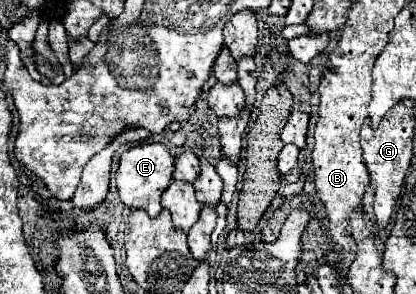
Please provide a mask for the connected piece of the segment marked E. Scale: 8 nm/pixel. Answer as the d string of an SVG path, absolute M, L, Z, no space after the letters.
M137 143L129 145L119 161L119 169L115 175L117 191L121 201L131 209L145 209L149 215L157 217L161 213L161 195L173 179L173 155L161 143Z

